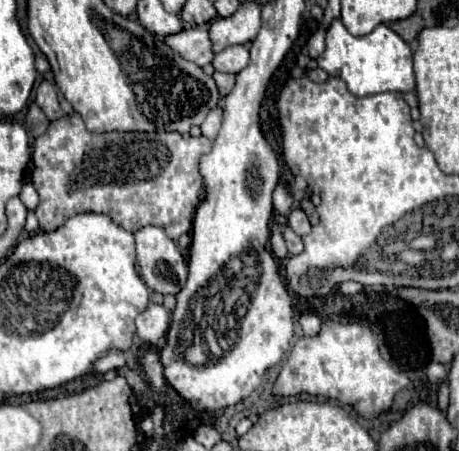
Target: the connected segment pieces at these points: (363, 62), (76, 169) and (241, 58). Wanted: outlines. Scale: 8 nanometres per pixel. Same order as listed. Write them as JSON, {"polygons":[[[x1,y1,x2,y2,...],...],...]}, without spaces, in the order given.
{"polygons":[[[333,19,333,23,327,29,325,51,317,57,317,63,329,77,343,79,349,91,359,97,383,91,395,91,395,93,415,91,413,53,409,45,387,25,375,27,369,35,353,37,343,27,341,19]],[[79,113,65,115,49,125,47,135,41,135,33,143,33,187,39,193,39,205,35,215,43,231,55,231,71,215,93,211,105,213,115,223,135,233,143,227,155,225,163,227,171,239,191,231,195,207,199,205,199,195,203,191,203,179,199,175,201,153,211,151,211,141,207,137,183,139,179,133,95,133,89,131]],[[231,45,225,47,223,51,219,51,213,59,213,67,215,71,223,71,223,73,239,73,241,69,245,69,251,63,249,59,249,49,245,45]]]}

